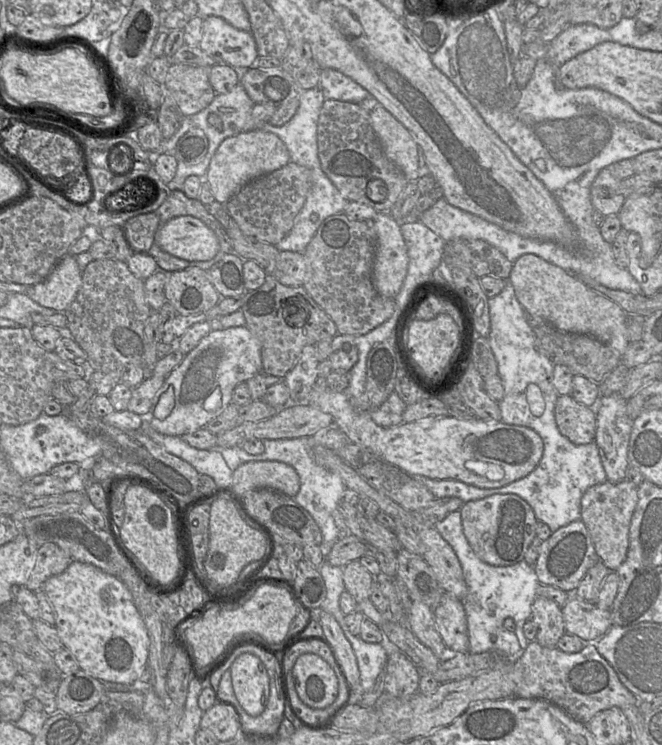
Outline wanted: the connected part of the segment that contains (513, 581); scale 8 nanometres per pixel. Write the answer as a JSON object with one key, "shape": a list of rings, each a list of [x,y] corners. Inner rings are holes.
{"shape":[[[460,510],[448,514],[435,524],[435,528],[453,548],[462,566],[467,594],[461,602],[467,618],[469,652],[482,653],[496,649],[509,658],[518,658],[529,643],[523,626],[531,619],[532,604],[538,596],[539,581],[534,568],[524,560],[511,566],[493,566],[482,561],[464,535]],[[506,618],[514,620],[514,631],[504,628]]]}

